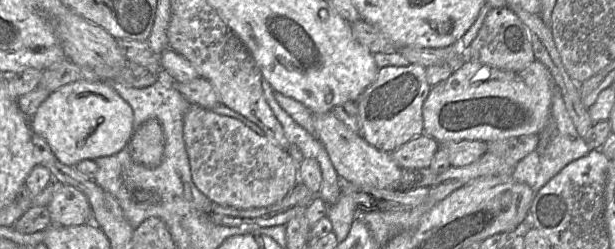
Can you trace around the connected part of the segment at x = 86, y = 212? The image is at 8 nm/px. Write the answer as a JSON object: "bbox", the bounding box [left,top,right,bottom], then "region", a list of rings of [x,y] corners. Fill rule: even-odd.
{"bbox":[47,178,93,226],"region":[[[54,178],[51,182],[54,183],[54,194],[47,208],[52,225],[75,226],[93,220],[91,205],[83,192]]]}

